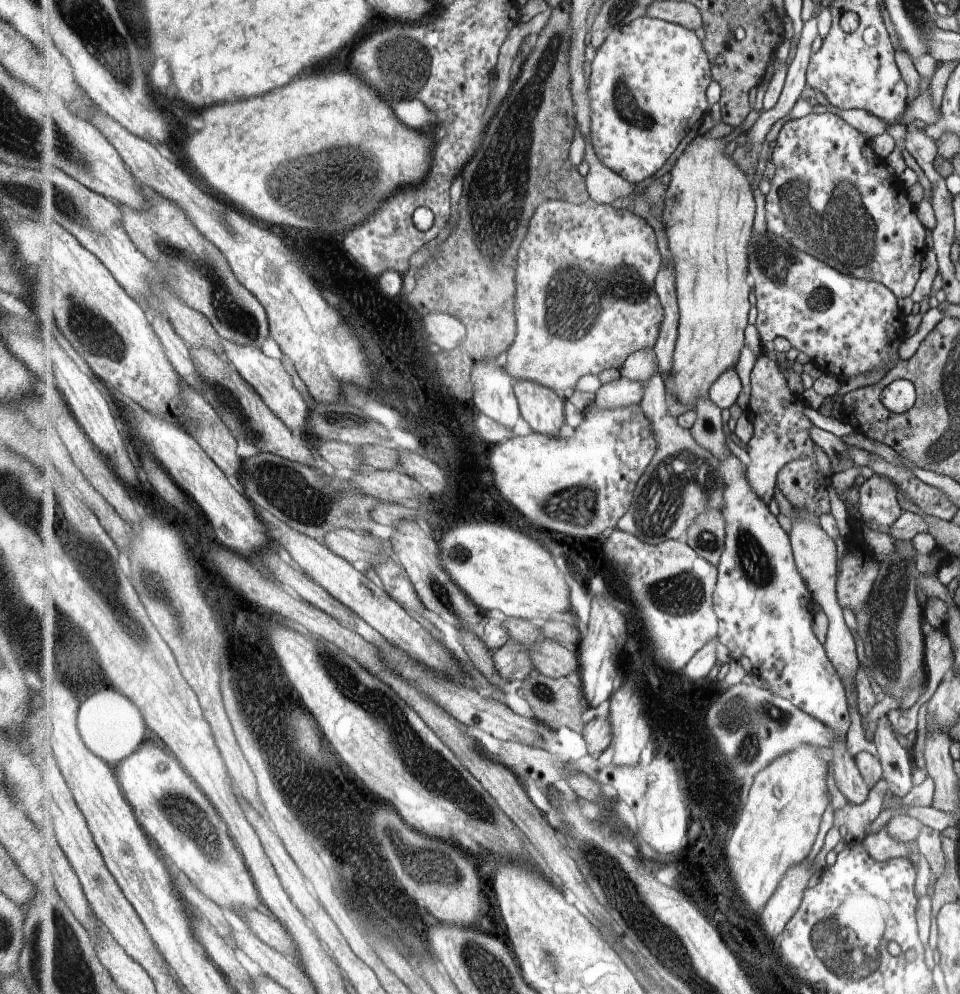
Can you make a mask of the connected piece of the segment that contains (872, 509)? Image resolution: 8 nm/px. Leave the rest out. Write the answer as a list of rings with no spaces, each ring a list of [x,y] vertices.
[[[874,472],[860,485],[859,510],[863,518],[886,530],[902,514],[897,504],[895,484],[885,474]]]

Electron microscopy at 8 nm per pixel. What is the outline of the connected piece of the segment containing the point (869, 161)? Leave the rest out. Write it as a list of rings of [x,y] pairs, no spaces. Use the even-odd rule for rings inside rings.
[[[813,113],[804,116],[803,118],[791,119],[787,121],[780,129],[777,136],[776,145],[773,148],[771,159],[775,162],[776,173],[771,181],[770,191],[766,194],[766,220],[767,230],[773,232],[775,236],[783,236],[785,240],[789,240],[795,248],[801,252],[807,251],[811,256],[822,260],[825,264],[831,265],[843,274],[849,274],[861,280],[870,280],[882,282],[887,286],[895,297],[905,298],[911,294],[917,276],[921,272],[919,264],[927,252],[925,248],[925,228],[921,226],[921,222],[915,218],[915,212],[911,208],[911,204],[905,198],[905,190],[899,186],[901,180],[897,176],[891,176],[887,172],[885,159],[875,153],[871,147],[870,139],[865,138],[859,130],[849,126],[843,118],[837,114],[831,113]]]

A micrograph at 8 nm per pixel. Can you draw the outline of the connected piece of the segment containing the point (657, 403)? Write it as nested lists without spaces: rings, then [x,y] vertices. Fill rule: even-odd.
[[[657,370],[653,380],[644,381],[643,386],[647,390],[645,390],[641,406],[645,416],[653,424],[653,432],[655,432],[659,448],[657,448],[657,454],[655,454],[650,466],[646,468],[645,474],[639,479],[637,490],[635,490],[634,503],[627,510],[627,514],[619,519],[617,527],[623,532],[639,536],[639,540],[647,541],[647,544],[661,544],[671,539],[685,540],[687,530],[689,530],[691,524],[694,524],[695,518],[699,514],[703,514],[711,508],[723,509],[723,486],[725,484],[723,484],[723,474],[721,474],[721,468],[719,468],[719,459],[709,450],[705,450],[703,446],[699,446],[690,429],[679,426],[677,418],[669,414],[670,402],[665,397],[665,381],[661,376],[661,370]]]

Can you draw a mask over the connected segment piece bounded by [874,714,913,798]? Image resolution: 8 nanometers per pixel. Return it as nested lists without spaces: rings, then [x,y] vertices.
[[[887,714],[877,722],[874,743],[883,766],[883,778],[891,795],[901,798],[913,786],[911,784],[911,760],[909,754],[893,738]]]

